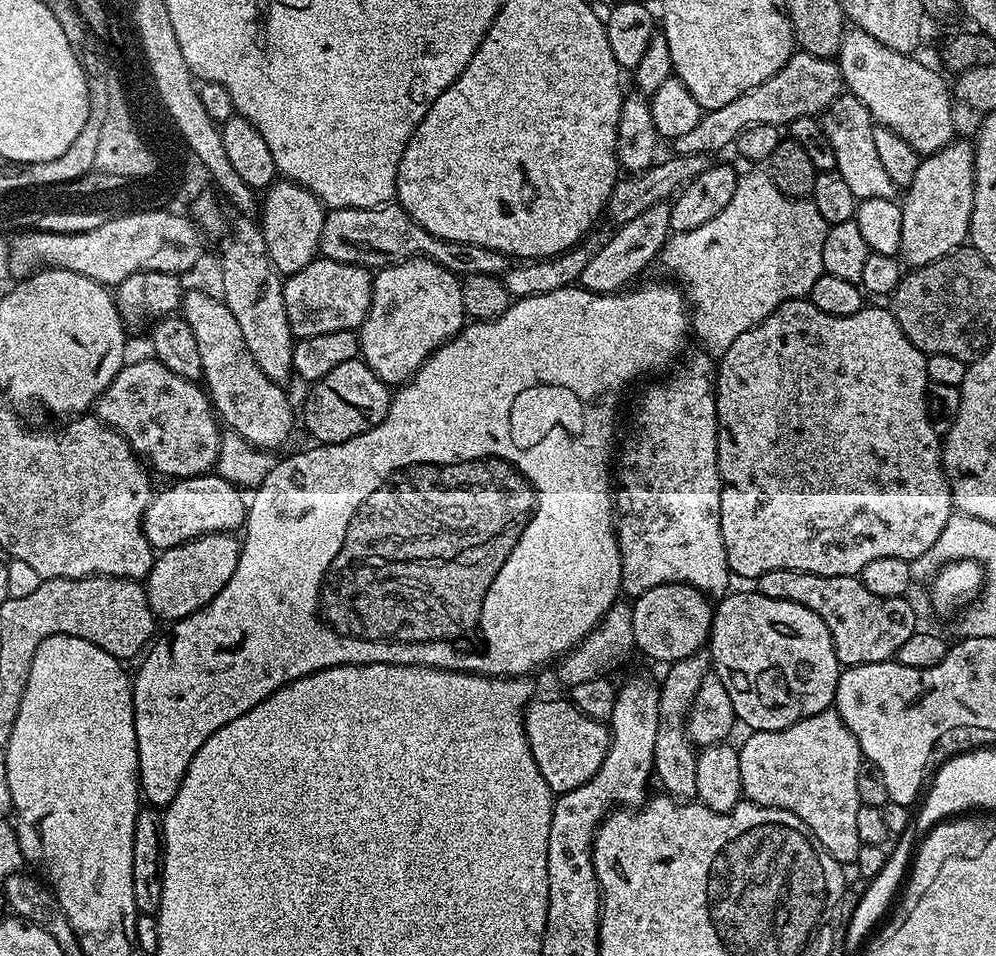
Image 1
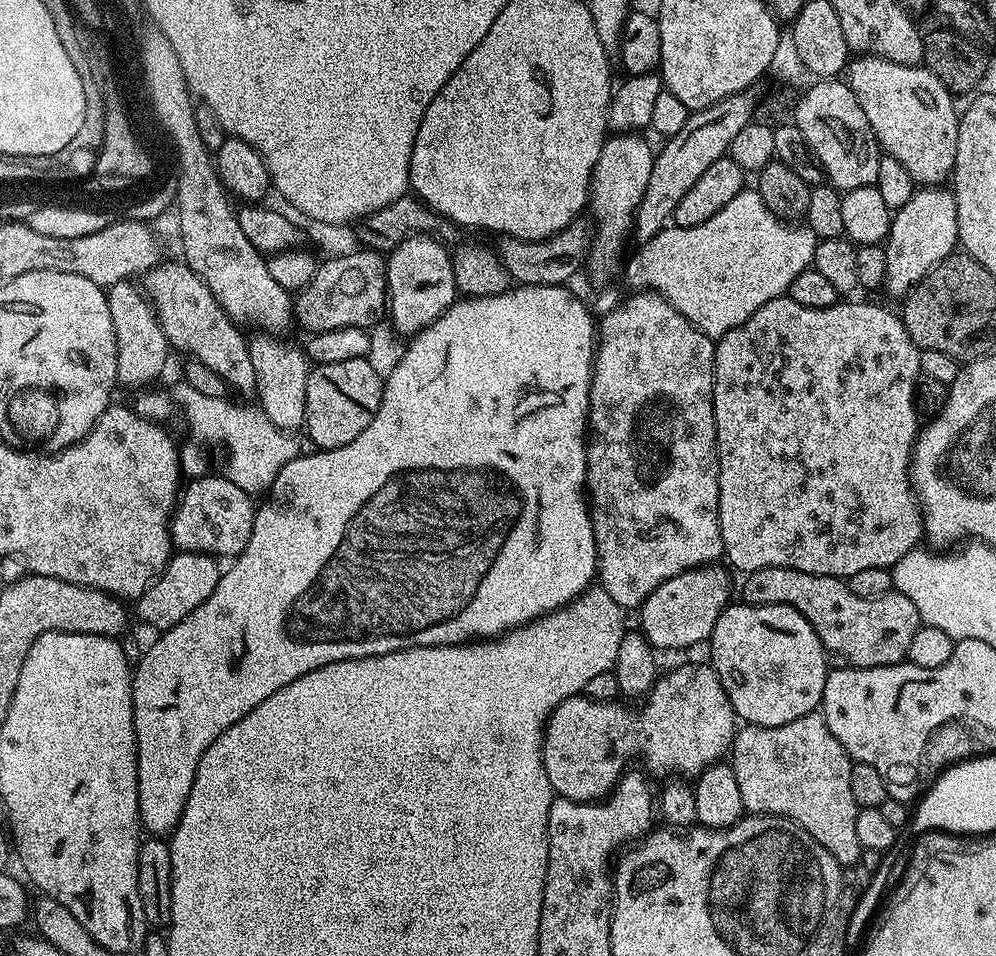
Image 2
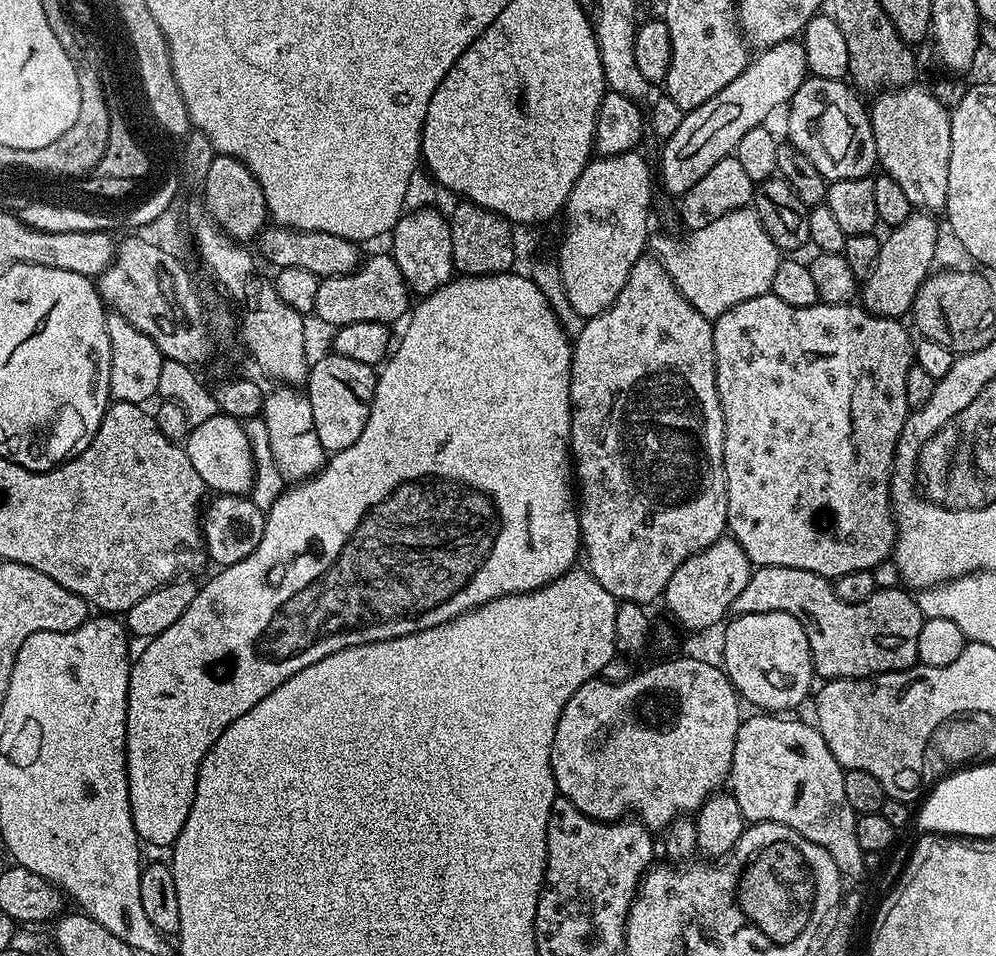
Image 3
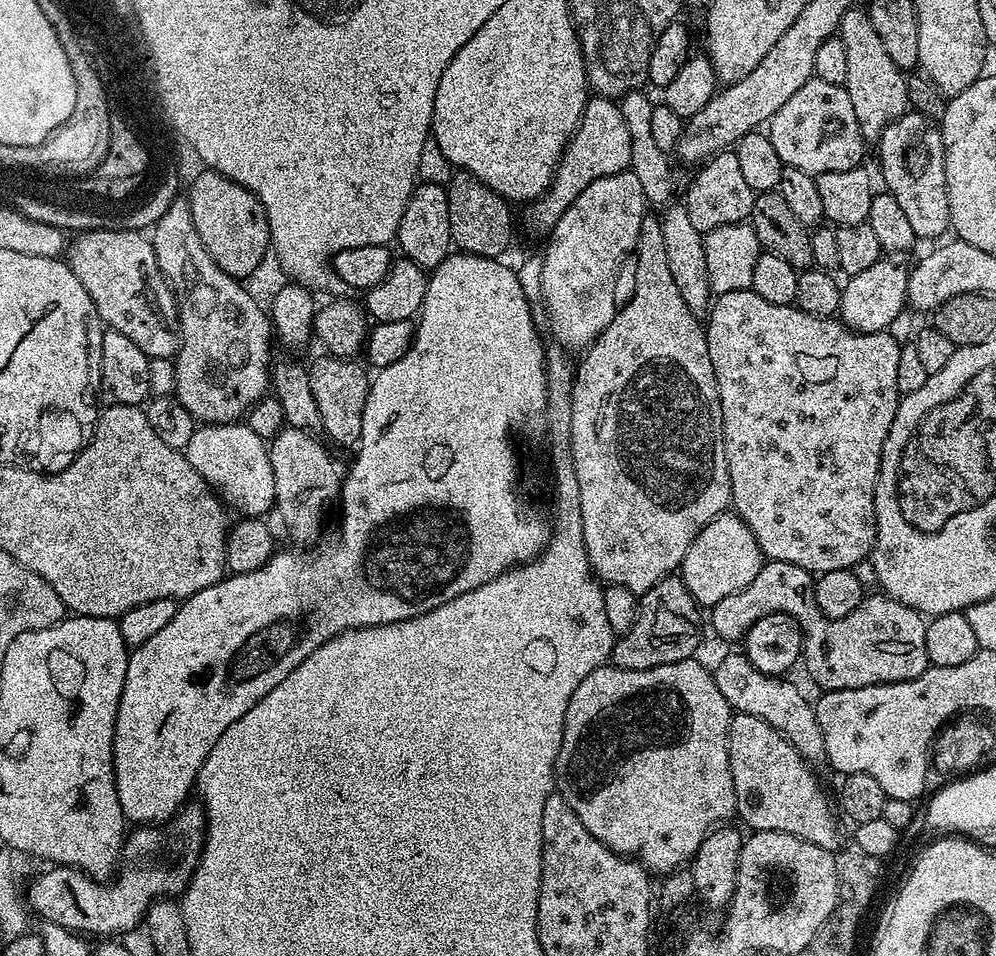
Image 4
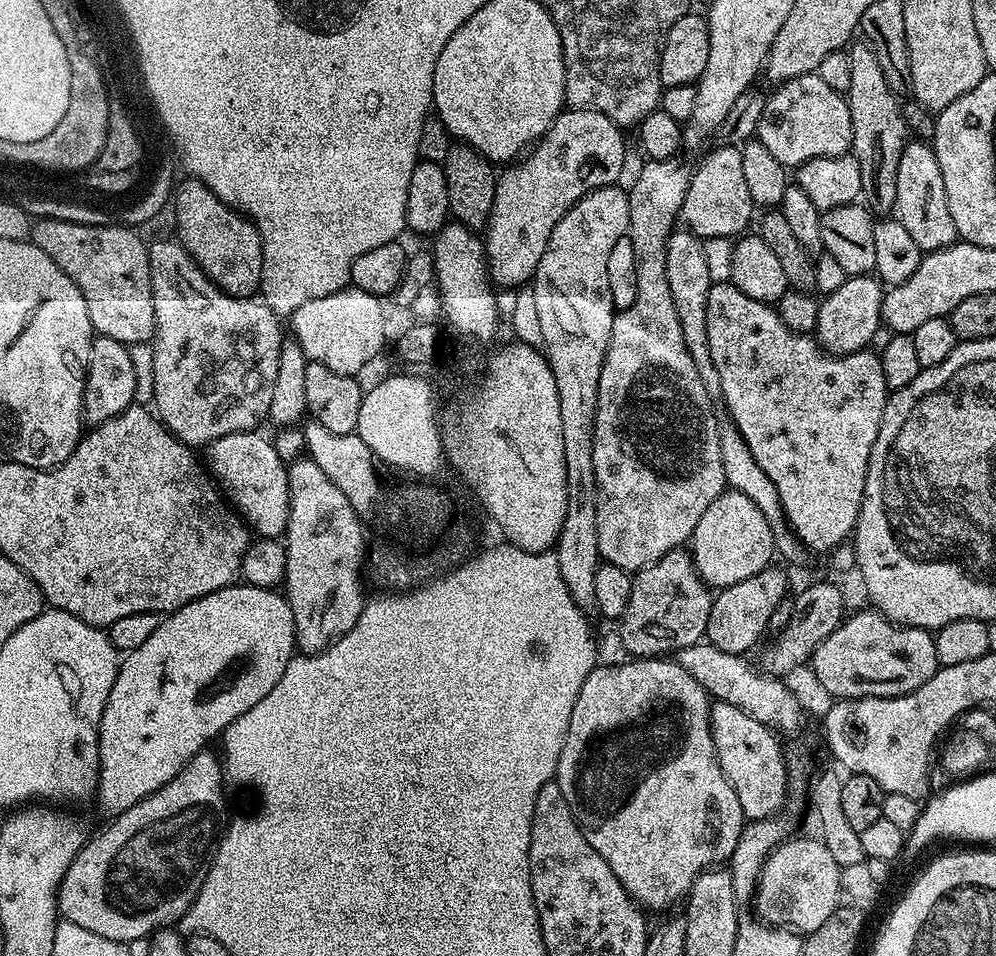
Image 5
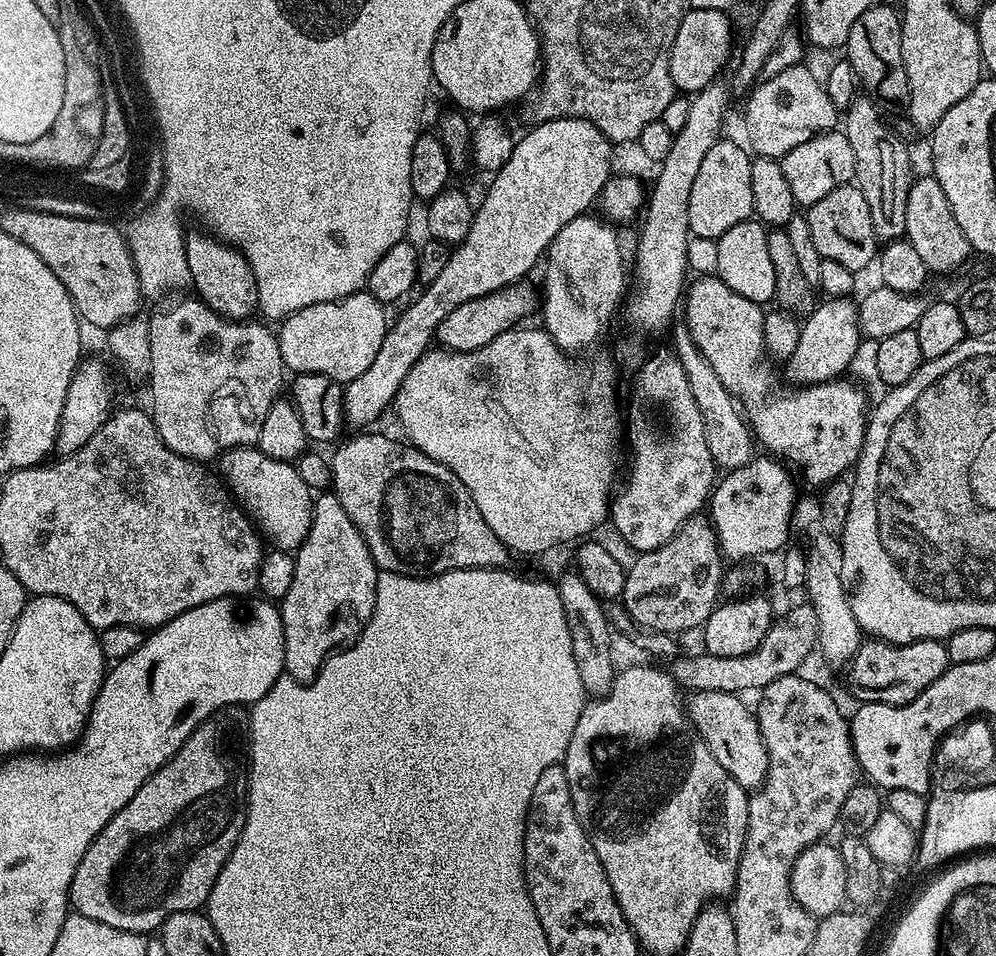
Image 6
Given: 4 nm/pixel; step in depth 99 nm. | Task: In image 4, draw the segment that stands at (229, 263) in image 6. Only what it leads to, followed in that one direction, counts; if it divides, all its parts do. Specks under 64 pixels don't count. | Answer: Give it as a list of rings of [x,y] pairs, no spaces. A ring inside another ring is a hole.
[[[200,170],[193,178],[186,199],[194,217],[194,230],[198,230],[198,238],[202,238],[202,246],[206,246],[210,258],[226,274],[247,281],[247,276],[259,270],[264,255],[269,255],[272,243],[266,210],[260,199],[246,190],[246,186],[211,170]]]

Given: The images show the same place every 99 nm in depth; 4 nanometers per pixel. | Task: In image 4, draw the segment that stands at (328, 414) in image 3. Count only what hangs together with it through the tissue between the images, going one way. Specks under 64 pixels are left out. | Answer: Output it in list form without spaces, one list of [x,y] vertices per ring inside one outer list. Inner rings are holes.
[[[324,354],[321,360],[314,361],[308,368],[310,390],[314,394],[314,402],[318,402],[320,428],[322,429],[323,435],[329,441],[331,441],[330,439],[337,440],[340,444],[352,444],[351,446],[356,446],[360,443],[362,414],[366,410],[366,398],[368,397],[368,385],[370,383],[369,373],[364,373],[355,362],[356,360],[352,358],[341,358],[331,354]]]

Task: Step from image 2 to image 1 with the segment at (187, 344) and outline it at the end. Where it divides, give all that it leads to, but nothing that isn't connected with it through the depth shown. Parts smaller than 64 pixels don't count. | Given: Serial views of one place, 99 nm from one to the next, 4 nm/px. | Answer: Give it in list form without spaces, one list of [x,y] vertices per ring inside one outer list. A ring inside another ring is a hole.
[[[185,291],[182,315],[194,330],[198,354],[202,358],[202,380],[213,409],[231,431],[238,433],[247,444],[261,450],[277,450],[292,436],[292,423],[298,416],[292,413],[292,404],[277,381],[262,374],[262,366],[254,362],[254,354],[246,347],[242,329],[223,299],[207,296],[204,292]],[[184,308],[184,309],[183,309]],[[208,383],[208,384],[207,384]],[[225,420],[225,421],[224,421]]]

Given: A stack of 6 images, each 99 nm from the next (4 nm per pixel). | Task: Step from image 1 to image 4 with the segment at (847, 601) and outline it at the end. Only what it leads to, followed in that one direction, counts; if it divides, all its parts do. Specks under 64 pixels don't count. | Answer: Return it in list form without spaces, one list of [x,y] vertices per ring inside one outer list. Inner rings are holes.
[[[768,560],[750,586],[742,586],[738,594],[729,594],[722,602],[711,605],[710,612],[710,623],[729,642],[743,641],[750,626],[758,618],[766,618],[766,614],[785,612],[796,617],[800,621],[803,651],[808,653],[816,648],[814,675],[824,692],[910,682],[930,667],[926,658],[926,620],[921,613],[889,596],[868,594],[858,610],[846,614],[846,618],[831,620],[822,614],[816,601],[813,573],[790,562]]]

